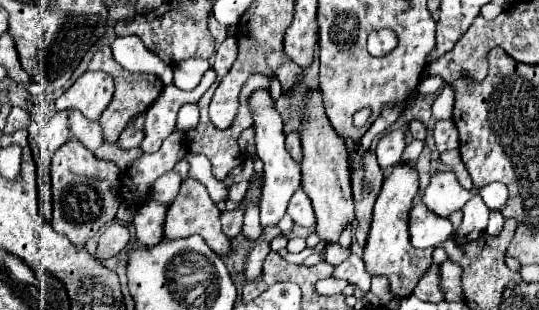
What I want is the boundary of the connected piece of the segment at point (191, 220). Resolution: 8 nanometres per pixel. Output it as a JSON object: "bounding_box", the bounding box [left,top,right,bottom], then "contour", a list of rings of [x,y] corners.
{"bounding_box":[165,178,231,256],"contour":[[[187,178],[187,180],[183,180],[179,194],[175,196],[175,202],[167,210],[165,238],[187,238],[191,234],[199,234],[207,242],[207,246],[219,256],[223,256],[231,250],[231,240],[221,230],[219,210],[215,206],[215,202],[209,198],[207,188],[201,182],[197,182],[193,178]]]}

